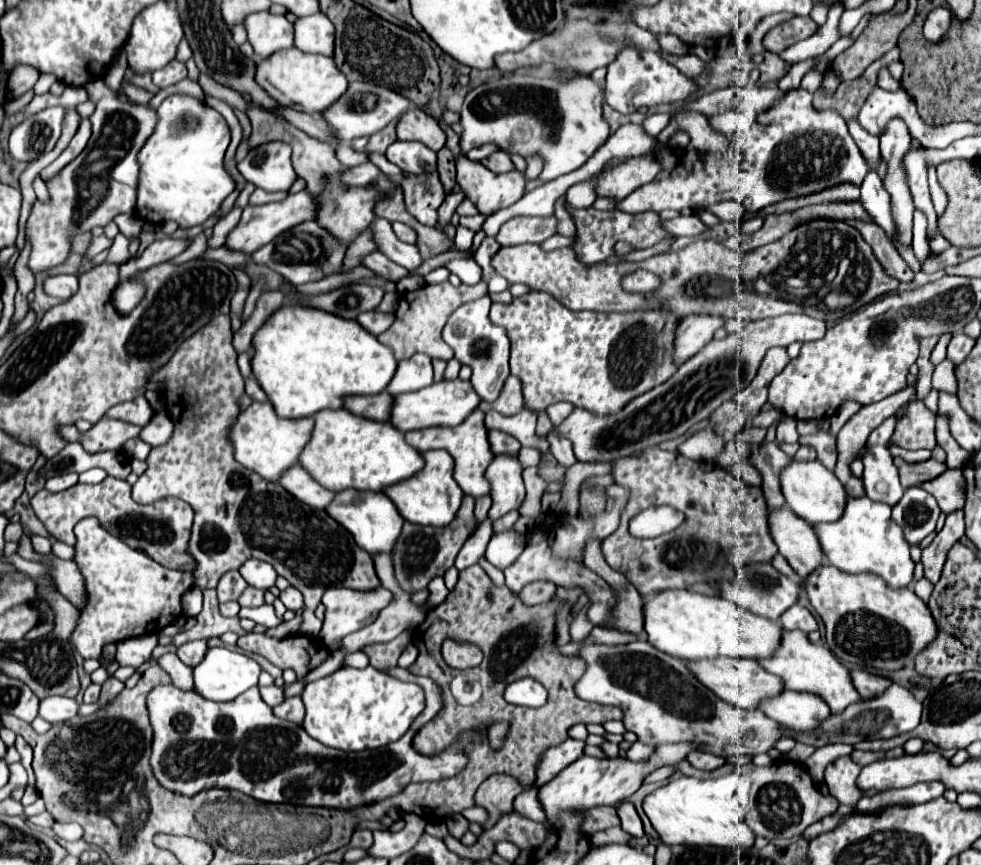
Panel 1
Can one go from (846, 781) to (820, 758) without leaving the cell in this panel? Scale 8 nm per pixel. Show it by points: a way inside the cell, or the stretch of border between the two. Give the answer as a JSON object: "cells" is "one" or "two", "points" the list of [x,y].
{"cells":"two","points":[[829,796],[829,791],[826,782],[824,781],[825,768],[830,763],[832,763],[832,761],[838,759],[838,757],[846,755],[850,756]]}

